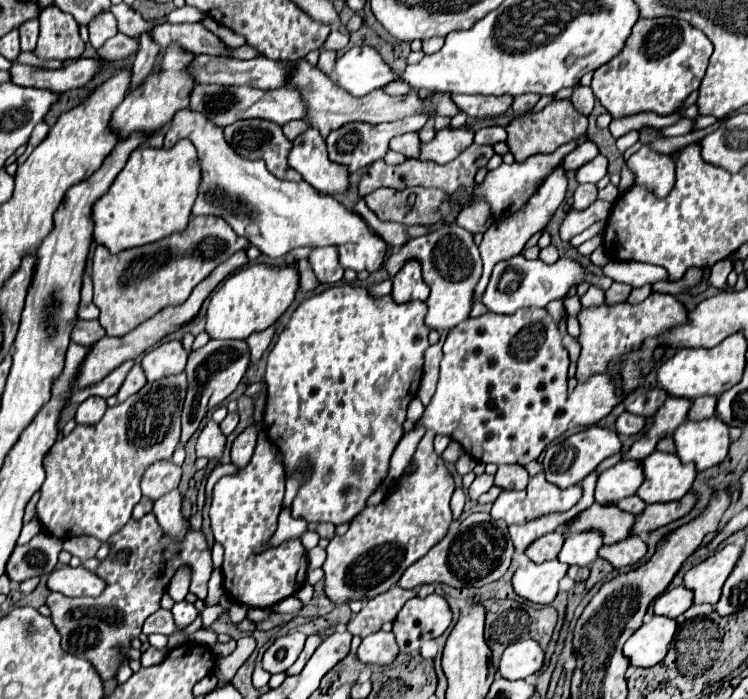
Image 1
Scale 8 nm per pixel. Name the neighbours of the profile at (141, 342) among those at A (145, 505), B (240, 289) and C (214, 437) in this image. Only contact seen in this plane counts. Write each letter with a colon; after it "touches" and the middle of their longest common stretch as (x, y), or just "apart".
A: apart
B: touches (235, 271)
C: apart

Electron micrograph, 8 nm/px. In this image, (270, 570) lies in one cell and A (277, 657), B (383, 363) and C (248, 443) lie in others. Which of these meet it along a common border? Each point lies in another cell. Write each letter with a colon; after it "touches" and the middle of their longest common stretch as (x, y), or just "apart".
A: apart
B: touches (266, 436)
C: touches (253, 451)

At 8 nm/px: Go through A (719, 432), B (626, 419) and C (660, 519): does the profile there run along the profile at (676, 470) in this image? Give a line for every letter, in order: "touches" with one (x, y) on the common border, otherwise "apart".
A: touches (685, 462)
B: apart
C: touches (668, 501)

